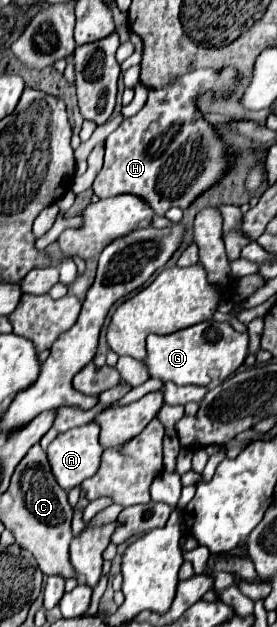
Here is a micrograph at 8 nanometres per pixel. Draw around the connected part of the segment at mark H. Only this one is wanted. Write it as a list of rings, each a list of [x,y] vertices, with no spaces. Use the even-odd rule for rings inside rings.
[[[201,68],[187,72],[175,80],[171,80],[163,88],[149,90],[145,106],[129,120],[123,120],[121,126],[107,138],[107,150],[105,150],[105,164],[99,172],[99,178],[93,182],[93,192],[99,198],[111,198],[119,194],[135,194],[141,200],[145,200],[157,214],[165,214],[171,206],[187,208],[193,200],[197,200],[205,190],[215,186],[229,170],[229,144],[221,142],[221,136],[203,118],[203,112],[197,106],[197,100],[203,94],[211,94],[213,98],[229,98],[233,88],[237,86],[239,72],[235,68]]]

